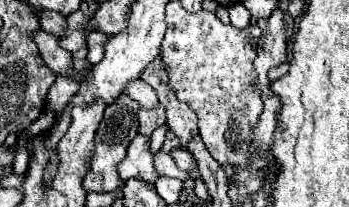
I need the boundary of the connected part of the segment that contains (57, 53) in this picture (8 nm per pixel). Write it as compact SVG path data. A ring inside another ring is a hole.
M38 29L32 33L36 45L38 45L38 51L40 51L40 57L44 59L44 63L58 75L62 75L68 67L72 67L72 55L68 51L64 51L62 47L58 47L56 43L56 37L52 33L46 33L44 29Z

